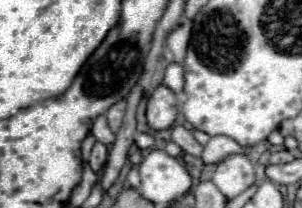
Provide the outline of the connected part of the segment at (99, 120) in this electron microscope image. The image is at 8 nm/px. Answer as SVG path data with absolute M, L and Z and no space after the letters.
M100 115L100 117L96 117L94 119L94 125L92 125L92 135L100 141L100 143L104 143L104 145L112 145L114 143L114 133L110 131L110 127L108 127L108 121L106 121L106 117L104 115Z

